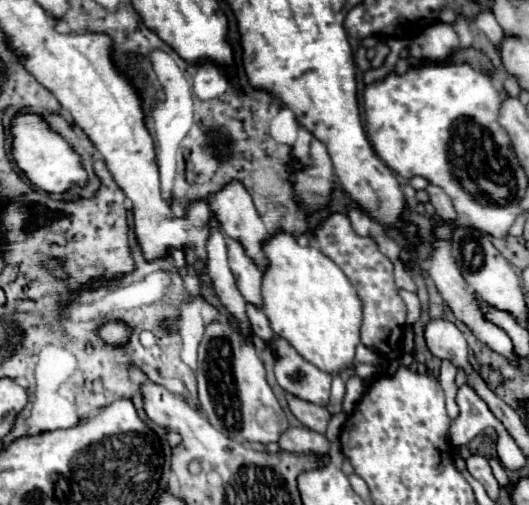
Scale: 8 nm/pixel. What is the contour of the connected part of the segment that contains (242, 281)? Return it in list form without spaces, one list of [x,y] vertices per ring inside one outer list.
[[[236,238],[228,240],[228,262],[230,262],[232,274],[236,276],[238,288],[242,292],[242,296],[246,298],[246,302],[260,306],[262,304],[262,296],[260,296],[262,270],[246,254],[246,248]]]

